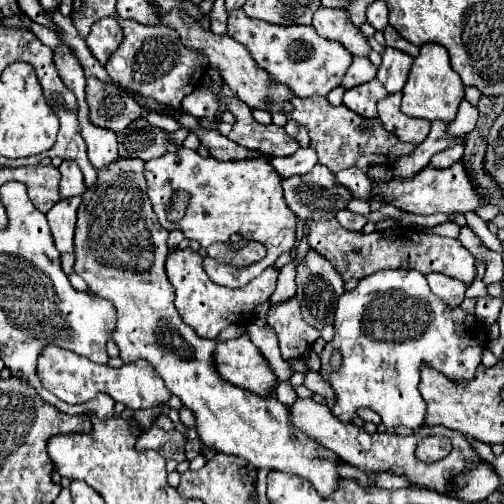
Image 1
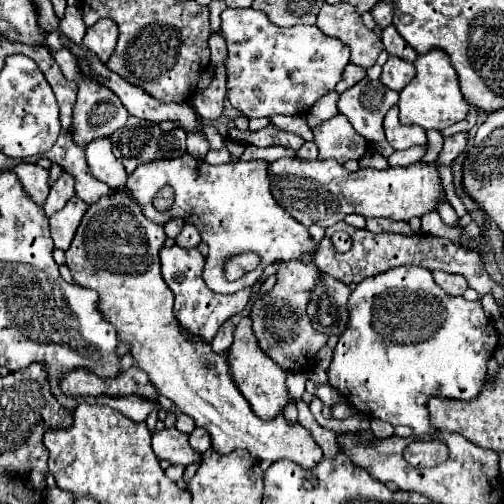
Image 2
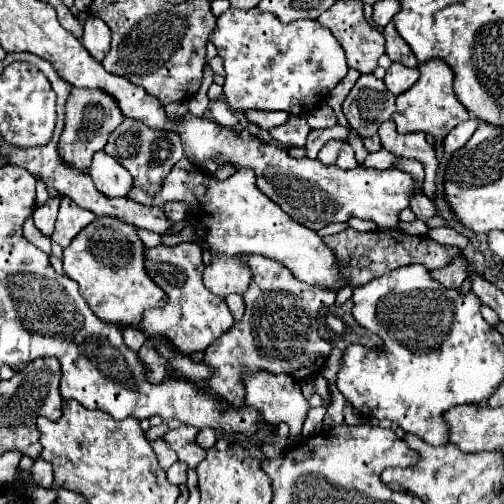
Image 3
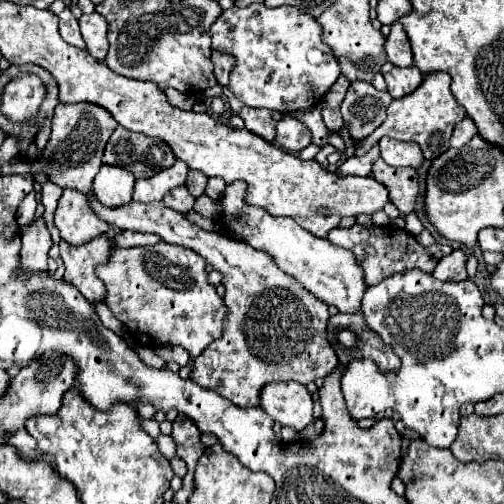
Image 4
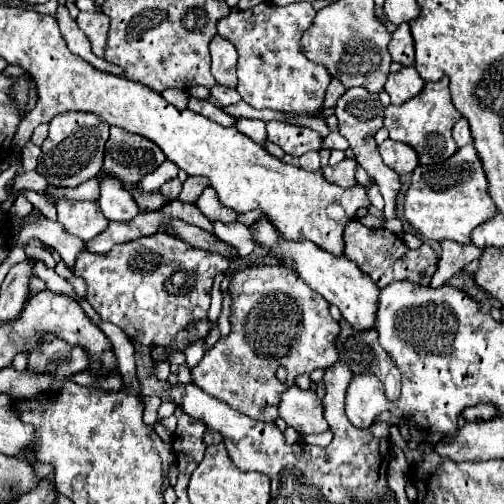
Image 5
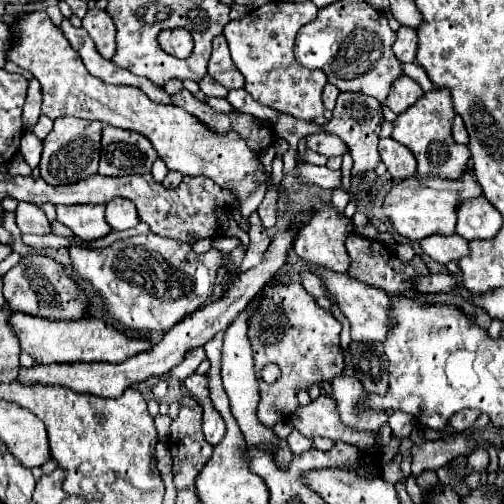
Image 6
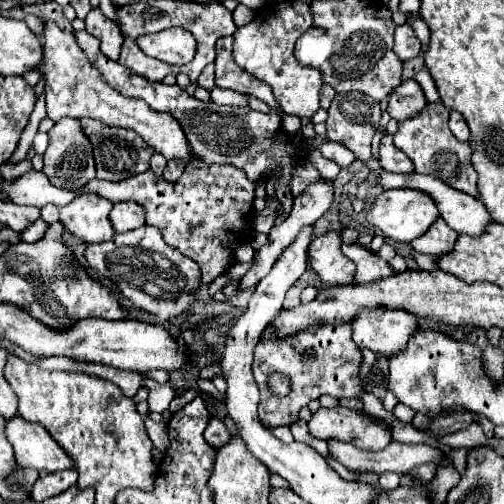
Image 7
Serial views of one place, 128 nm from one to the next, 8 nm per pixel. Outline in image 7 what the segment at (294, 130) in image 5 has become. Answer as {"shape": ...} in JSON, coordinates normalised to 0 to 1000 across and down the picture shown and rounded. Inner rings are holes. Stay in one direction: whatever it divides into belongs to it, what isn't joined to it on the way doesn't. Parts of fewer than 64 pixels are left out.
{"shape":[[[647,278],[643,286],[635,286],[631,298],[639,302],[643,313],[663,317],[663,321],[675,325],[679,333],[683,333],[683,329],[694,329],[694,325],[702,321],[698,302],[690,302],[690,294],[683,294],[679,286],[667,286],[667,282],[659,282],[659,278]]]}

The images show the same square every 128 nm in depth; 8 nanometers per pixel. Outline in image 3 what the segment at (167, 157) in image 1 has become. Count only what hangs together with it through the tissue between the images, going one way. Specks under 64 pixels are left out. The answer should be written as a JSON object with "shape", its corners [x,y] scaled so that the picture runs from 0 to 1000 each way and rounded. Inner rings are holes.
{"shape":[[[349,325],[329,349],[313,389],[298,393],[278,373],[262,369],[250,393],[313,413],[333,401],[365,401],[377,409],[397,440],[405,440],[397,448],[409,456],[409,480],[421,500],[421,520],[405,534],[405,567],[429,587],[444,591],[452,583],[484,583],[492,575],[500,544],[484,512],[500,504],[520,504],[571,528],[579,544],[607,563],[631,563],[643,571],[679,571],[687,563],[667,540],[659,496],[651,496],[651,488],[623,456],[583,440],[567,421],[556,417],[556,409],[548,409],[532,389],[524,389],[524,381],[516,381],[508,369],[508,341],[500,333],[476,333],[448,357],[437,357],[389,329],[361,333]]]}

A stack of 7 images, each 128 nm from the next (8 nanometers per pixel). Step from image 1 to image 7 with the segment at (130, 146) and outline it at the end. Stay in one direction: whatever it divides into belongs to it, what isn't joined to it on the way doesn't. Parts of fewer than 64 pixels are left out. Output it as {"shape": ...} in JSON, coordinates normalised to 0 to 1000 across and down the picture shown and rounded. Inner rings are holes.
{"shape":[[[163,238],[163,254],[187,290],[187,317],[194,337],[190,353],[230,361],[230,357],[246,357],[254,349],[290,341],[298,333],[298,313],[306,306],[306,294],[298,294],[266,258],[222,254],[194,238]]]}

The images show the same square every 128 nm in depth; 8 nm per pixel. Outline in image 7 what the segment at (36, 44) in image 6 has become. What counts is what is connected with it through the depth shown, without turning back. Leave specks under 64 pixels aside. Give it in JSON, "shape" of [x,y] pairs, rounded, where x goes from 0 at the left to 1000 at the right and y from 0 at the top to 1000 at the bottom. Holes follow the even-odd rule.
{"shape":[[[103,40],[87,44],[87,87],[83,87],[83,119],[71,131],[75,143],[91,159],[91,218],[95,234],[115,242],[127,230],[139,234],[187,234],[206,242],[210,250],[258,254],[274,262],[313,306],[329,317],[353,317],[361,325],[377,325],[393,317],[381,306],[381,294],[369,278],[369,266],[357,242],[337,222],[306,222],[286,198],[250,194],[226,175],[218,175],[194,143],[187,143],[183,127],[159,99],[143,63],[123,63]]]}

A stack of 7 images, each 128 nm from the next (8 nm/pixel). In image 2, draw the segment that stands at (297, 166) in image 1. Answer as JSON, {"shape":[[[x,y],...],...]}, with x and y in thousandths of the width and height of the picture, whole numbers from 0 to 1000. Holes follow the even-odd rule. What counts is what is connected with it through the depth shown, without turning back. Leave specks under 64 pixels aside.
{"shape":[[[603,282],[599,294],[587,298],[591,317],[627,317],[631,313],[631,294],[623,282]]]}

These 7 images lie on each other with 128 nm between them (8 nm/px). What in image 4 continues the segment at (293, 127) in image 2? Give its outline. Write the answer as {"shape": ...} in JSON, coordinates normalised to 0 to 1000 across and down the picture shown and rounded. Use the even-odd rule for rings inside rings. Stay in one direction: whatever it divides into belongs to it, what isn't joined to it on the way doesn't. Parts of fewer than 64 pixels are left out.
{"shape":[[[444,175],[444,187],[452,190],[460,222],[472,226],[488,242],[488,258],[520,270],[532,282],[544,282],[544,254],[560,234],[556,222],[540,222],[540,218],[524,218],[524,214],[492,214],[492,210],[476,206],[476,198],[464,198],[464,190],[452,183],[452,175]]]}

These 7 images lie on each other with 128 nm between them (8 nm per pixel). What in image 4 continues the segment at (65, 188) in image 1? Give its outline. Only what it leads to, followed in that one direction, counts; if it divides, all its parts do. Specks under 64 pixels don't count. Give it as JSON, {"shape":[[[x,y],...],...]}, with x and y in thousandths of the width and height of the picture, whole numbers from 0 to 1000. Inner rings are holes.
{"shape":[[[87,429],[71,433],[60,448],[44,456],[44,532],[52,540],[95,536],[95,496],[103,488],[99,460]]]}

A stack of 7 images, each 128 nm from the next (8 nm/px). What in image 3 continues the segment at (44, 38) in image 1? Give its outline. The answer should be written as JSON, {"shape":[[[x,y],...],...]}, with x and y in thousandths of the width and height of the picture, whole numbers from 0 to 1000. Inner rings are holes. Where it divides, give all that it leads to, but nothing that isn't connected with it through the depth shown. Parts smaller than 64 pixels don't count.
{"shape":[[[143,175],[131,206],[131,250],[119,270],[119,302],[127,317],[135,317],[135,325],[151,325],[159,337],[175,337],[183,306],[206,294],[218,262],[230,258],[242,238],[246,226],[214,183],[202,183],[198,175]]]}

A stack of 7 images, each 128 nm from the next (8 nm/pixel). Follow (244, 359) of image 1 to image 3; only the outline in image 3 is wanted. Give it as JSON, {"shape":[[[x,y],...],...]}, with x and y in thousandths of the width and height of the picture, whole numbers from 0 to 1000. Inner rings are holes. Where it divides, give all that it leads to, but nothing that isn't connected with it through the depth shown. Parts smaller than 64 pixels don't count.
{"shape":[[[468,583],[448,587],[448,599],[452,599],[452,611],[456,611],[464,635],[472,639],[484,627],[484,595],[480,595],[480,587],[468,587]],[[512,734],[512,738],[488,742],[480,758],[484,758],[484,774],[488,774],[484,802],[504,810],[504,813],[512,813],[528,841],[544,841],[548,845],[556,837],[567,837],[575,845],[575,861],[579,865],[599,857],[599,841],[603,841],[603,829],[607,829],[607,817],[611,817],[615,806],[611,806],[611,794],[603,794],[591,758],[579,754],[579,746]]]}

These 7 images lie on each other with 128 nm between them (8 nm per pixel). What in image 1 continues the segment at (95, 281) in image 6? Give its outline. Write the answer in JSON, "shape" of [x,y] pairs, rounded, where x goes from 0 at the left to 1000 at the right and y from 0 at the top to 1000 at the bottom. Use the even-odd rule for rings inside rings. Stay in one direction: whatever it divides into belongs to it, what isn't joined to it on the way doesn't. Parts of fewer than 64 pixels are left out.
{"shape":[[[377,492],[369,496],[341,496],[333,516],[329,516],[329,544],[337,563],[349,575],[349,611],[361,627],[361,635],[381,647],[393,667],[401,671],[429,671],[444,651],[460,647],[460,643],[476,643],[488,639],[504,627],[508,611],[524,599],[532,599],[532,591],[540,587],[544,571],[548,571],[548,556],[556,544],[556,532],[536,528],[528,532],[512,552],[504,552],[500,560],[492,560],[480,571],[448,571],[437,563],[425,563],[413,544],[401,532],[401,508]]]}

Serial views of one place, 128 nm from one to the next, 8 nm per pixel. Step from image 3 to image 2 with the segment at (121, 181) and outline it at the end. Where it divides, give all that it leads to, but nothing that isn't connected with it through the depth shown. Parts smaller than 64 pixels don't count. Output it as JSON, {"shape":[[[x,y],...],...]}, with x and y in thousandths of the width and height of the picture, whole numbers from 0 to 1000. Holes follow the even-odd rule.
{"shape":[[[190,274],[171,286],[171,317],[179,329],[179,341],[210,361],[218,373],[234,373],[250,365],[250,337],[222,306],[222,282],[218,274]]]}

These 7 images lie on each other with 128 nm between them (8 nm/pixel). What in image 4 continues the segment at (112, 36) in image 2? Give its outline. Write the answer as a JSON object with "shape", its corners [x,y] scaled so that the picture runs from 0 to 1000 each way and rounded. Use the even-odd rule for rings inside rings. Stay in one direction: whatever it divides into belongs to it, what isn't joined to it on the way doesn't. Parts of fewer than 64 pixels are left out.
{"shape":[[[163,28],[163,36],[155,40],[159,44],[159,63],[163,63],[163,75],[171,83],[171,99],[194,119],[202,123],[210,103],[214,103],[214,48],[210,40],[198,32],[198,28]]]}

